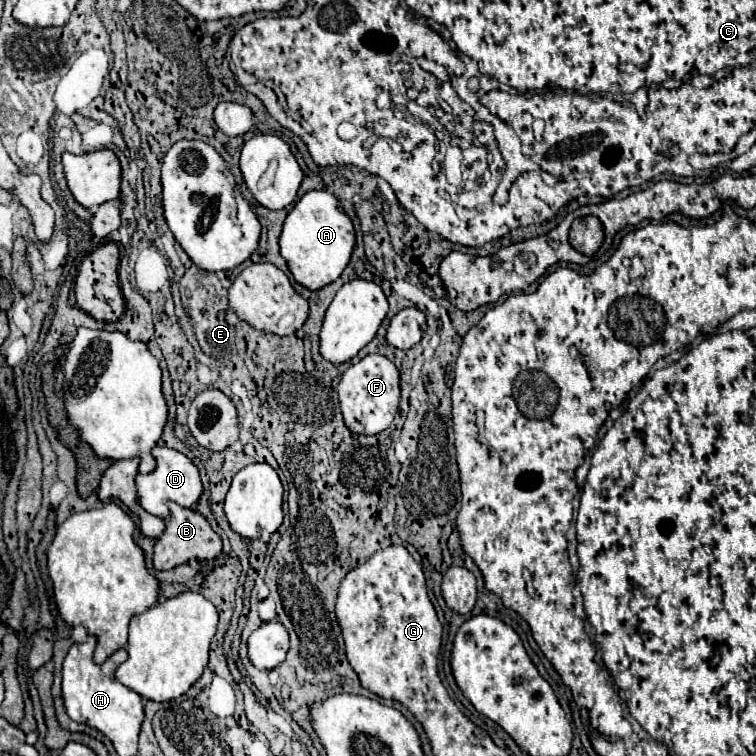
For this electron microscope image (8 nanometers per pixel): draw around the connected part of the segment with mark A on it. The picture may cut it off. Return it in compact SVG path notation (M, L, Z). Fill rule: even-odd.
M324 189L322 191L308 191L294 205L294 209L288 213L288 217L284 221L284 227L282 227L282 233L280 233L280 255L286 259L294 281L300 283L302 287L310 289L310 291L318 291L324 285L336 281L342 275L344 267L348 265L352 249L354 249L354 227L352 227L352 221L350 221L350 217L346 213L340 211L336 197L330 191L324 191Z

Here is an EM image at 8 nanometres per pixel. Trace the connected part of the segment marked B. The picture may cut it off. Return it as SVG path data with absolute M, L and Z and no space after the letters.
M170 503L170 517L166 519L164 533L154 541L154 569L168 571L176 565L186 563L188 559L214 559L222 553L222 543L218 533L212 531L208 521L194 509L184 509L176 503Z

